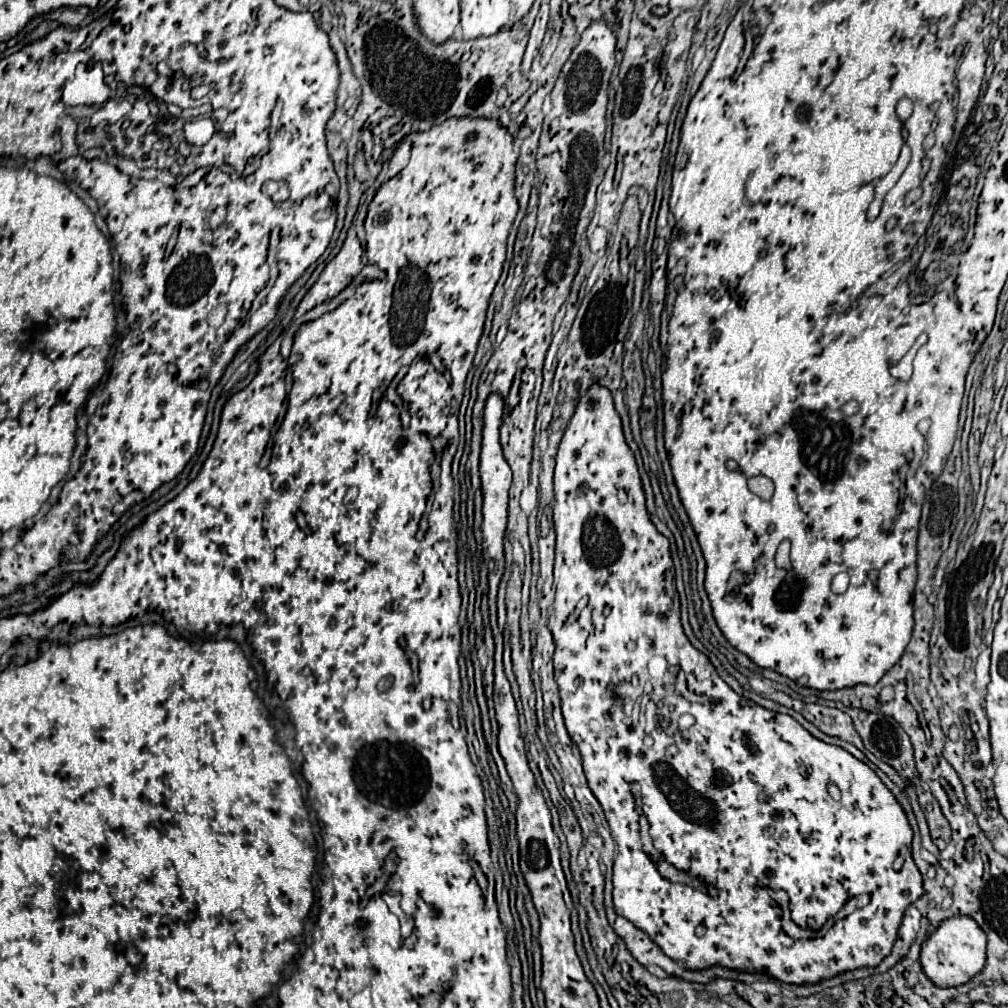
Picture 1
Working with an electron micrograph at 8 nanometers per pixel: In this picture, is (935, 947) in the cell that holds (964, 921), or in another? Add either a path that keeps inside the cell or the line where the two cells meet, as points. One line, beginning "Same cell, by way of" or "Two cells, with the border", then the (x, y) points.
Same cell, by way of (945, 932)

